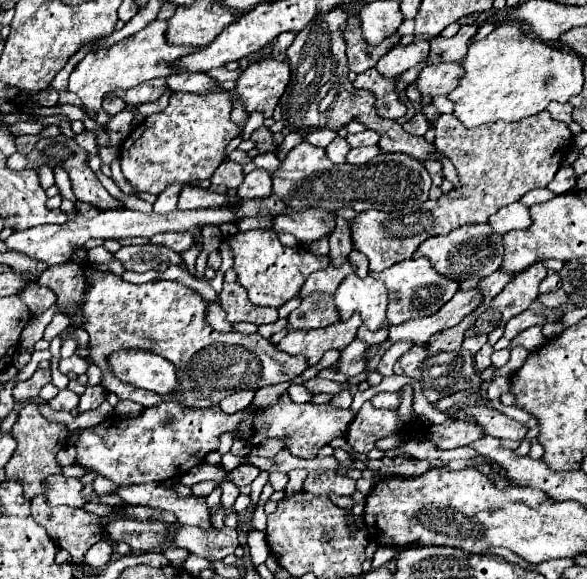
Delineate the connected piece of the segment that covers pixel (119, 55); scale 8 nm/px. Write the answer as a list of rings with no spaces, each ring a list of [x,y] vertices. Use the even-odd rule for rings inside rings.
[[[153,20],[149,26],[145,26],[141,32],[125,38],[123,42],[107,48],[107,50],[97,50],[97,52],[89,52],[71,72],[67,90],[77,94],[83,100],[83,106],[91,112],[99,112],[101,110],[101,100],[105,98],[105,94],[113,92],[113,90],[129,90],[139,86],[141,82],[159,78],[159,76],[171,76],[177,70],[173,68],[173,62],[179,56],[191,54],[197,48],[189,48],[189,46],[169,46],[165,42],[165,28],[167,24],[161,20]]]

